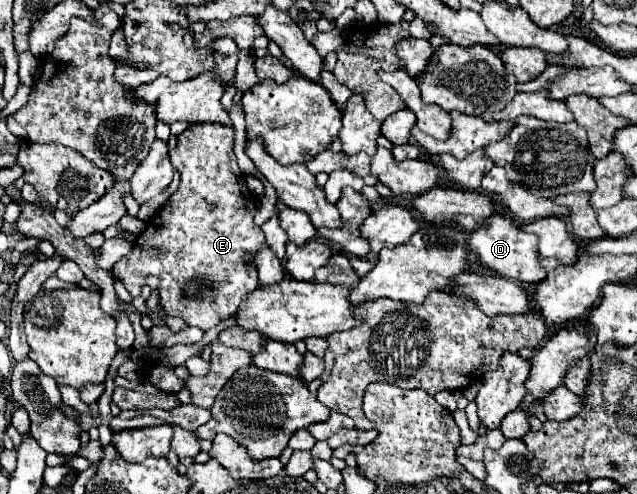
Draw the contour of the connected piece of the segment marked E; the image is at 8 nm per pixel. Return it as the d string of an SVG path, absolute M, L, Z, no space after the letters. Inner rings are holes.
M196 123L192 129L186 129L178 135L178 147L170 151L172 165L180 171L180 185L170 195L166 209L160 209L154 221L146 225L146 229L138 235L132 245L132 251L118 261L118 279L130 291L132 297L138 297L142 287L146 285L146 277L154 275L160 279L160 303L172 317L182 317L190 327L200 327L208 331L216 327L220 321L232 317L240 305L240 301L258 287L258 271L254 265L254 255L258 249L266 247L262 229L254 223L254 213L258 207L258 197L248 191L244 175L236 163L234 151L234 129L218 123ZM250 253L250 261L244 255ZM190 281L200 281L202 297L190 299L186 295L186 287Z

